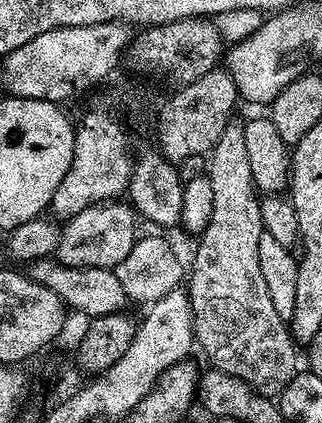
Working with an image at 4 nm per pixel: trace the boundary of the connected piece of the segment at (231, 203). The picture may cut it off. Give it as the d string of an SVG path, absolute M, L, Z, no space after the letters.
M231 122L223 130L223 134L216 146L213 147L212 152L208 153L207 175L211 182L211 190L215 194L215 210L211 214L211 222L199 233L201 245L198 246L197 253L193 256L193 268L191 264L187 272L187 291L189 301L193 307L193 334L199 348L205 351L206 358L210 360L208 363L212 367L218 368L220 372L238 376L243 382L247 382L252 388L256 388L261 395L273 398L281 393L293 380L294 376L297 375L299 371L299 365L297 365L297 352L299 352L299 348L298 345L293 343L293 335L289 332L287 321L279 314L279 310L275 310L275 305L271 302L271 293L267 291L267 281L263 278L263 270L259 270L259 238L262 232L265 231L265 227L261 221L261 196L251 178L251 165L247 159L247 145L243 139L244 130L244 123Z

